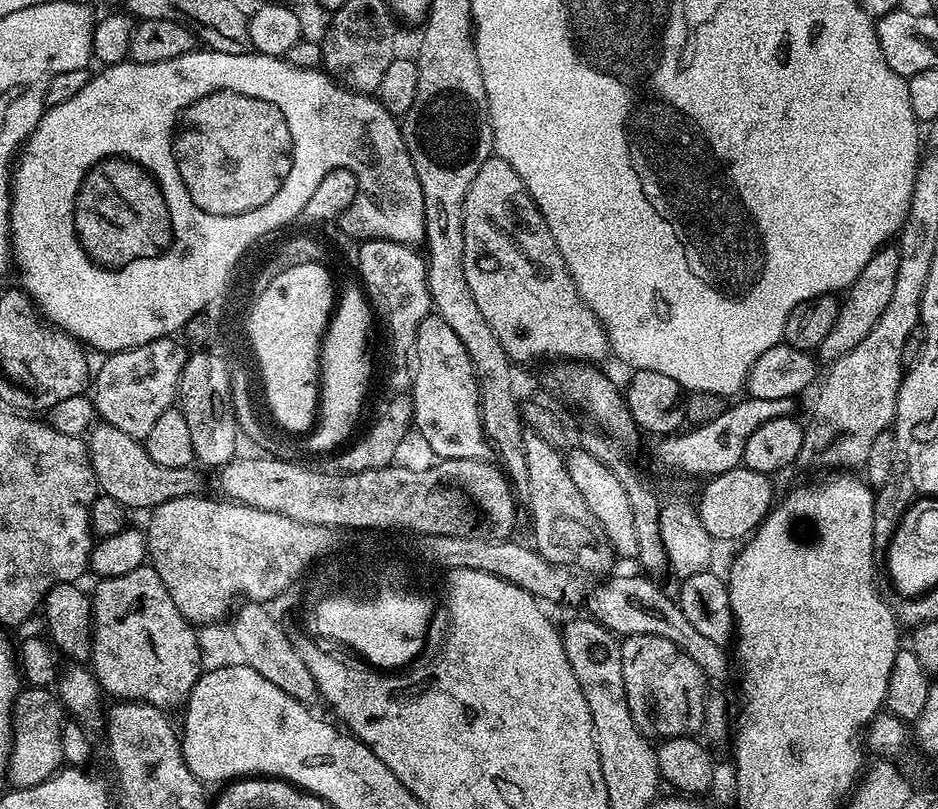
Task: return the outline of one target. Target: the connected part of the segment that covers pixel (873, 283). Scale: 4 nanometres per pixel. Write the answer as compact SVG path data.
M882 246L874 254L874 258L870 258L870 262L863 264L862 274L858 274L858 278L847 289L848 297L843 297L834 330L830 330L830 334L826 334L826 338L820 343L818 356L821 361L824 359L825 362L831 362L842 358L842 354L850 354L850 350L854 350L854 346L858 346L858 342L862 342L862 338L866 338L866 334L874 330L878 318L882 318L882 310L886 310L894 295L899 254L899 247Z

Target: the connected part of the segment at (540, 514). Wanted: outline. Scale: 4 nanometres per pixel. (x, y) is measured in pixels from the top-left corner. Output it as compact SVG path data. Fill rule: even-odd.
M525 431L524 457L526 458L526 483L528 483L528 510L532 514L534 547L542 558L551 564L567 564L589 574L607 573L614 561L614 553L608 547L590 506L582 499L578 486L570 478L570 470L564 461L565 453L550 446L546 438Z

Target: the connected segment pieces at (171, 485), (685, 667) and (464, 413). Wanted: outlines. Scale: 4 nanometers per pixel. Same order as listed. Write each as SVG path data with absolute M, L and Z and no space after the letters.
M103 422L93 423L86 436L88 453L92 458L96 483L102 489L103 495L122 502L125 509L148 508L182 498L194 496L201 491L200 472L196 466L162 466L150 458L141 441L130 438L130 434L122 434L118 426L110 426Z
M638 634L626 636L620 640L622 650L622 678L626 682L626 702L630 706L630 714L641 732L649 738L660 736L661 741L673 740L679 736L692 736L704 727L704 684L706 678L702 670L674 642L661 636Z
M429 314L418 326L416 379L410 389L414 428L427 442L432 454L446 460L484 460L490 452L484 437L480 395L476 375L458 334L440 316Z

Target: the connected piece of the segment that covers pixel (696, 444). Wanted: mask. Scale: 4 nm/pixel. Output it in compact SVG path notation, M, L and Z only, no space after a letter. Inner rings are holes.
M747 398L737 399L725 407L714 422L697 424L681 431L679 434L661 436L655 441L652 456L664 468L677 468L688 476L711 478L726 470L734 470L744 463L744 443L758 426L766 426L774 418L793 415L792 400L786 398ZM737 403L737 404L736 404ZM689 431L689 432L688 432Z

